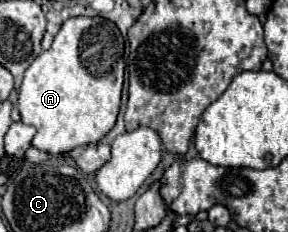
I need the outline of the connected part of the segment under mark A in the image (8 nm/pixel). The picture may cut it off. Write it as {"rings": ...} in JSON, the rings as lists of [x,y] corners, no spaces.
{"rings":[[[102,16],[68,18],[52,46],[28,66],[18,92],[22,122],[38,126],[32,146],[60,154],[102,140],[118,116],[124,66],[124,38],[114,22]]]}

